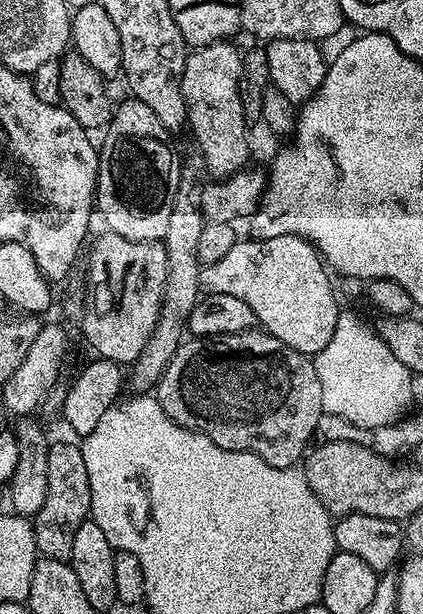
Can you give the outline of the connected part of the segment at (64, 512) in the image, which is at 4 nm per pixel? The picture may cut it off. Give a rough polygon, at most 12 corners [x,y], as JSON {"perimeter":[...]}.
{"perimeter":[[49,446],[46,501],[34,516],[38,552],[70,560],[92,514],[80,447]]}

